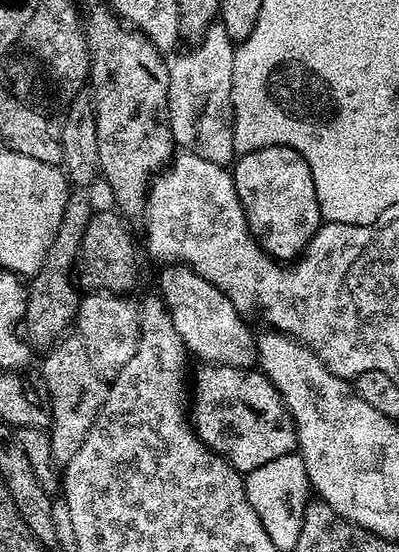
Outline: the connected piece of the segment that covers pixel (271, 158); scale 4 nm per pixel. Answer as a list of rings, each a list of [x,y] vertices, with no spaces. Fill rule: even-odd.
[[[285,144],[266,146],[243,153],[235,161],[231,173],[236,193],[242,202],[244,217],[254,239],[275,260],[295,261],[322,223],[314,178],[302,154]]]

